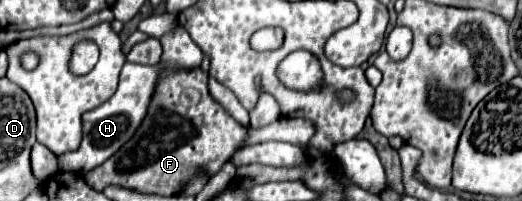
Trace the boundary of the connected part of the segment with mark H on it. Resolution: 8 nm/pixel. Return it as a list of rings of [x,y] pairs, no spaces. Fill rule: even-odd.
[[[134,62],[124,64],[124,68],[120,72],[120,86],[116,90],[116,94],[110,100],[106,100],[104,104],[100,104],[98,108],[94,108],[82,116],[82,144],[76,152],[62,154],[58,158],[58,164],[62,170],[86,174],[86,172],[90,172],[90,168],[96,168],[98,164],[106,162],[120,146],[124,146],[132,138],[132,134],[140,126],[142,118],[146,116],[146,110],[148,110],[148,104],[150,104],[150,98],[154,92],[154,84],[158,78],[158,70],[160,70],[160,66],[142,66],[142,64],[134,64]]]

